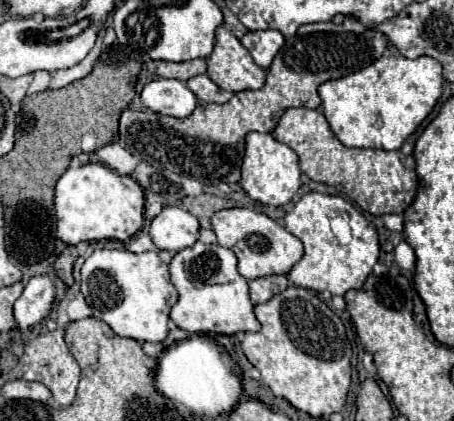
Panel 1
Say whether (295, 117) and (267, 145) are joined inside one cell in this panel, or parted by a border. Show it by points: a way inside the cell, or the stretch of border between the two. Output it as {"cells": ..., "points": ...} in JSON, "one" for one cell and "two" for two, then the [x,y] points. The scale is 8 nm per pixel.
{"cells":"two","points":[[272,133],[277,141],[285,143],[285,145],[288,145],[295,151],[304,177]]}

